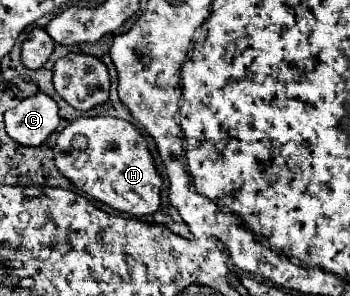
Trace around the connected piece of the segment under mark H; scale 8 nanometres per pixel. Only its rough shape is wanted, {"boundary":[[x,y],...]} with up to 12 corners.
{"boundary":[[126,120],[70,122],[56,168],[120,212],[154,214],[162,178]]}

